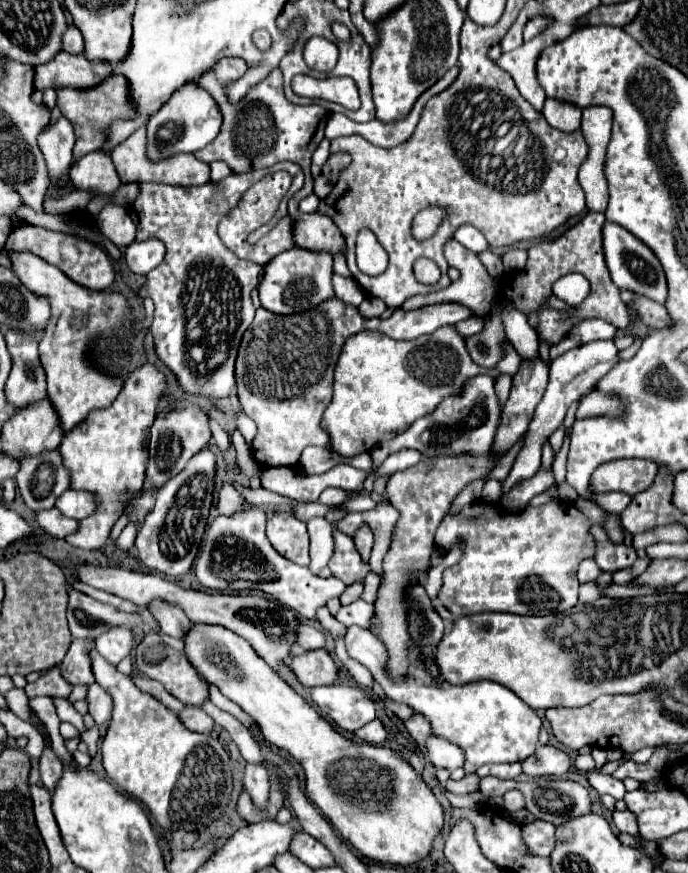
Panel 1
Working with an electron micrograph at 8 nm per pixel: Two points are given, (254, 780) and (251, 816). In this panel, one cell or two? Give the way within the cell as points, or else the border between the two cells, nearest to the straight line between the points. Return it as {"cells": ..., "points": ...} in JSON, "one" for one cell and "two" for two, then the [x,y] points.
{"cells":"two","points":[[244,791],[247,791],[249,793],[249,796],[252,798],[253,804],[260,810],[260,813],[266,814]]}

